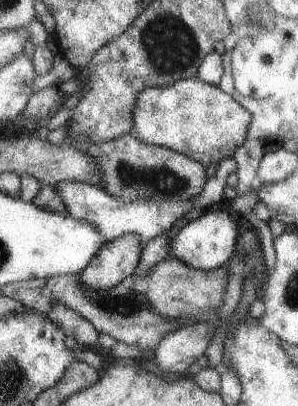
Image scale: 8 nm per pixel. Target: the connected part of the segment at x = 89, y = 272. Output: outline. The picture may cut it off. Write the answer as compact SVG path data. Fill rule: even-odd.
M136 234L118 236L104 242L80 274L80 284L88 290L109 290L132 275L142 246Z

